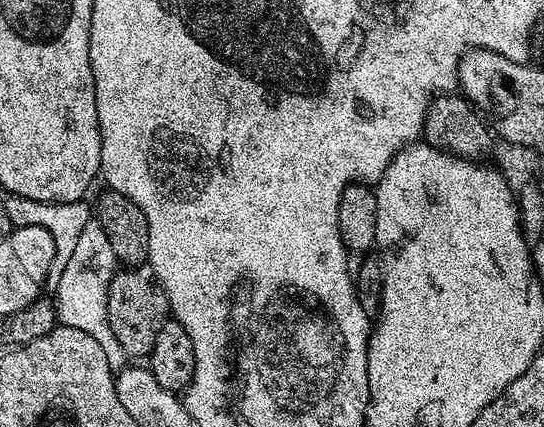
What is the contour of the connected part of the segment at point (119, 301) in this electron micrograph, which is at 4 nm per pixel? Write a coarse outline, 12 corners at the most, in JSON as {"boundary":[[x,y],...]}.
{"boundary":[[151,266],[108,289],[108,323],[129,359],[151,355],[169,318]]}

